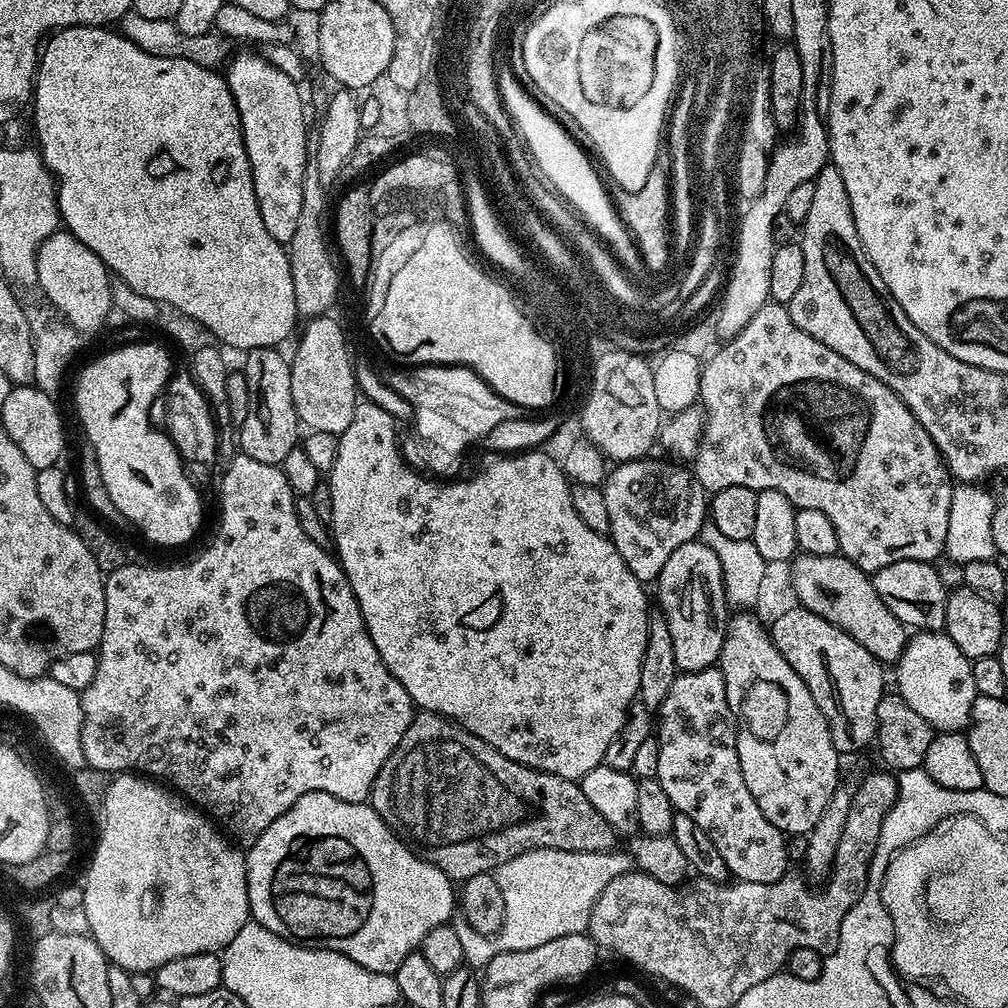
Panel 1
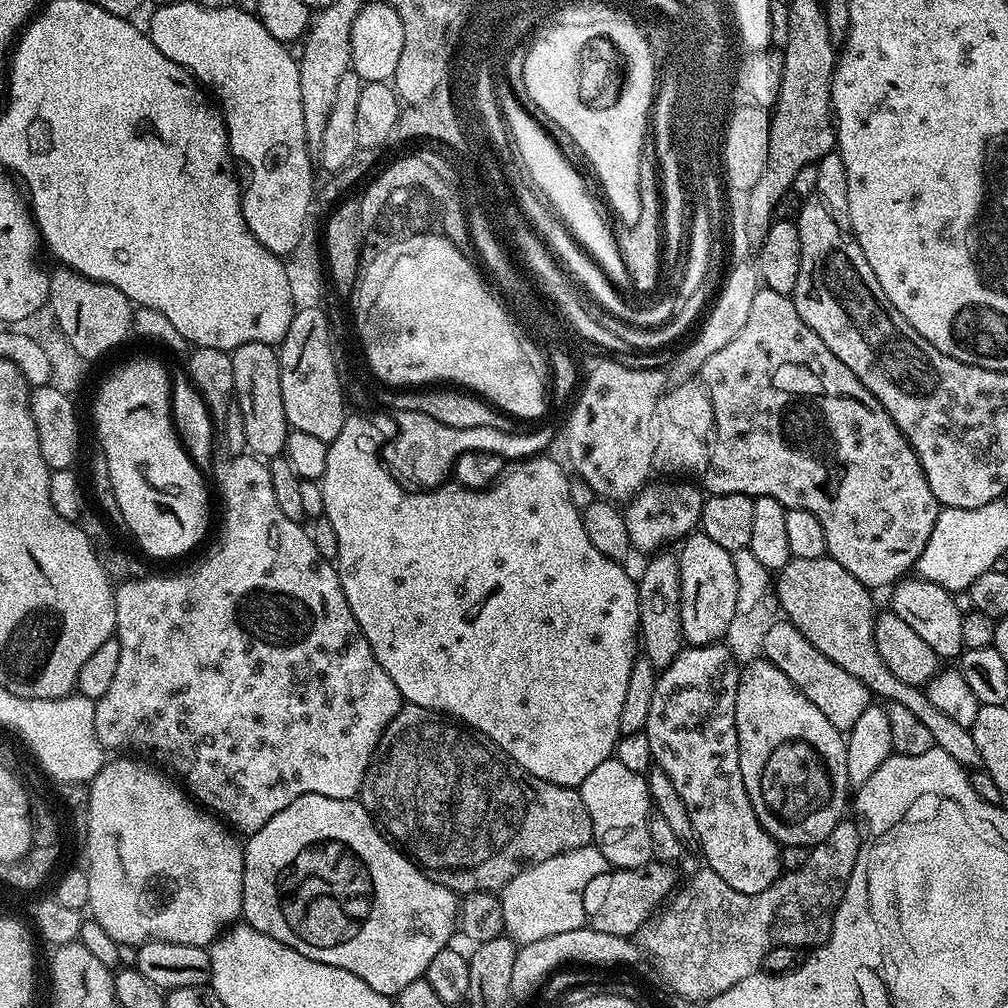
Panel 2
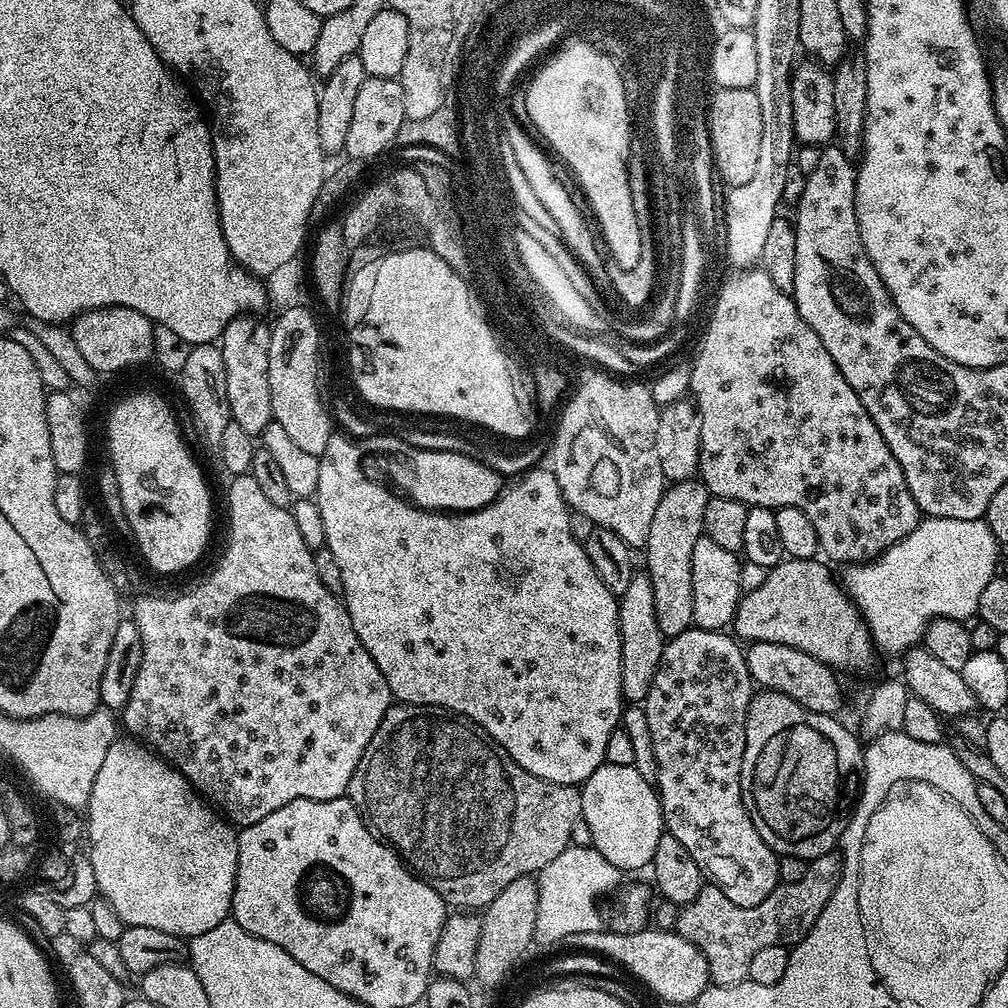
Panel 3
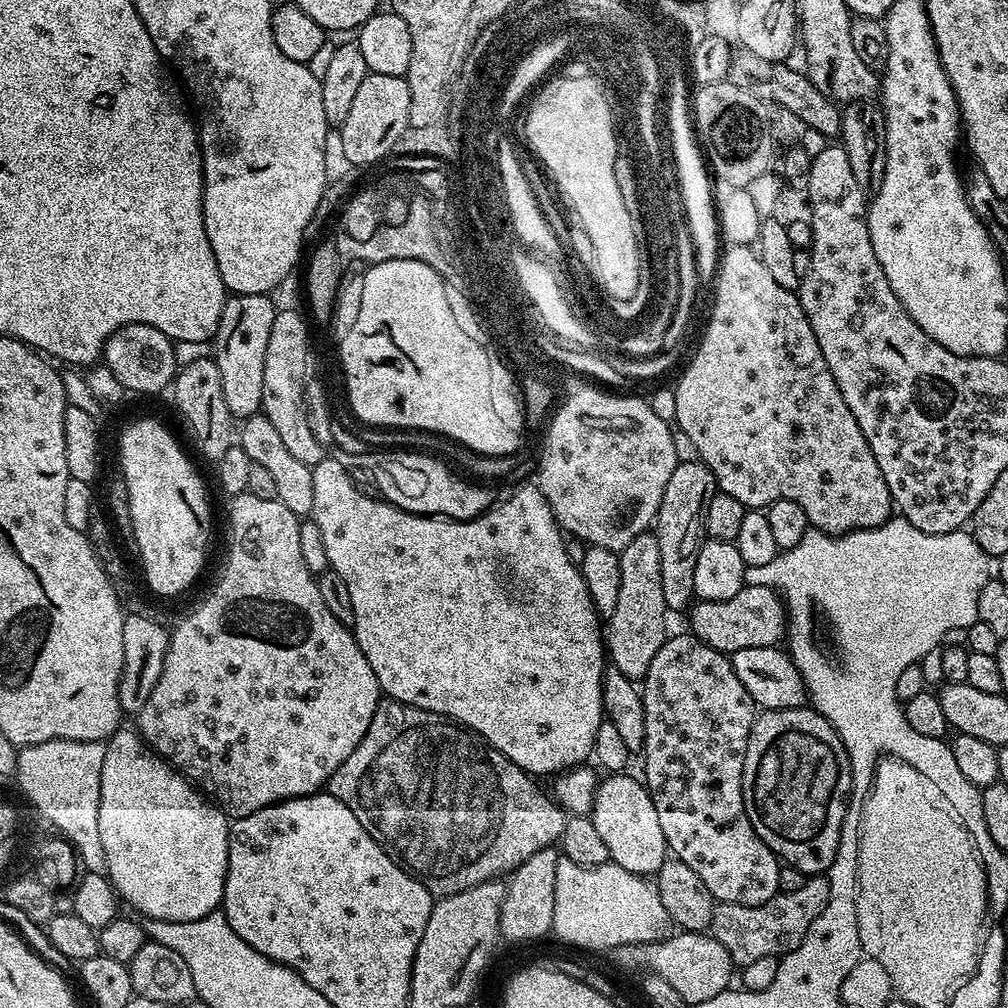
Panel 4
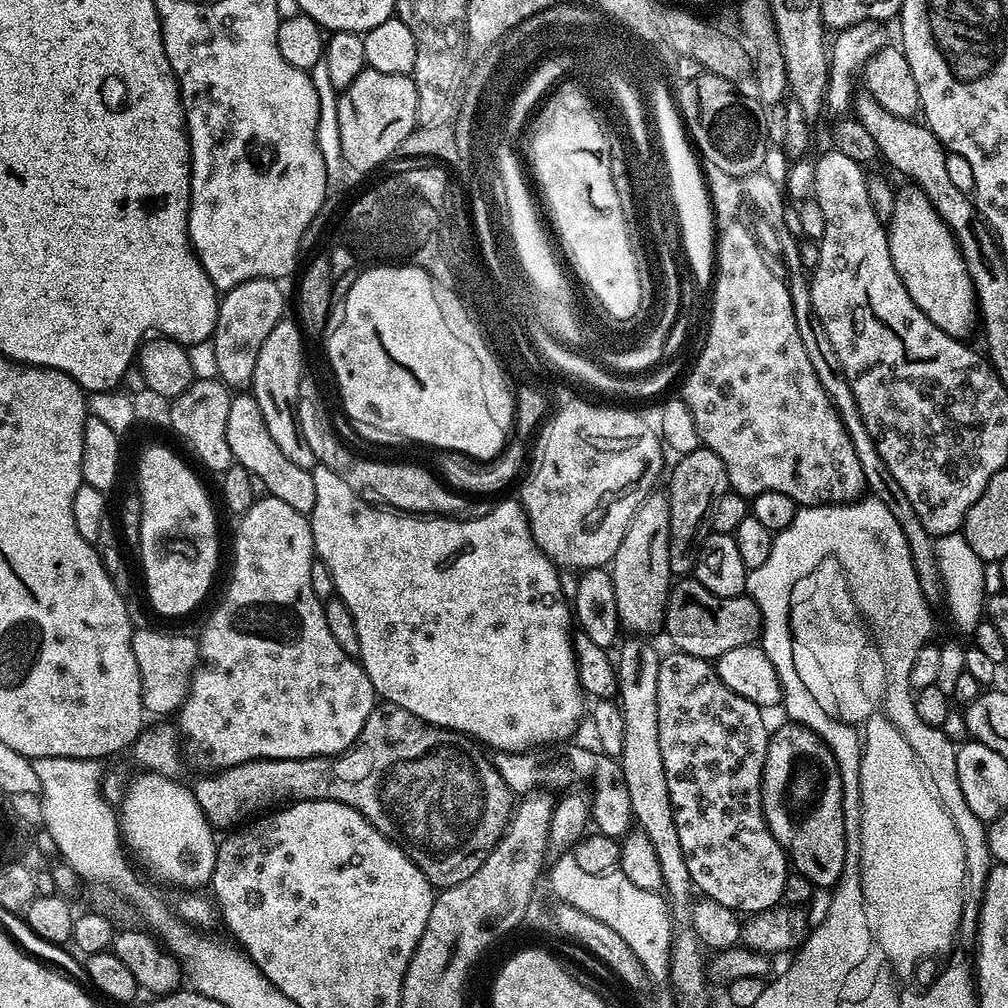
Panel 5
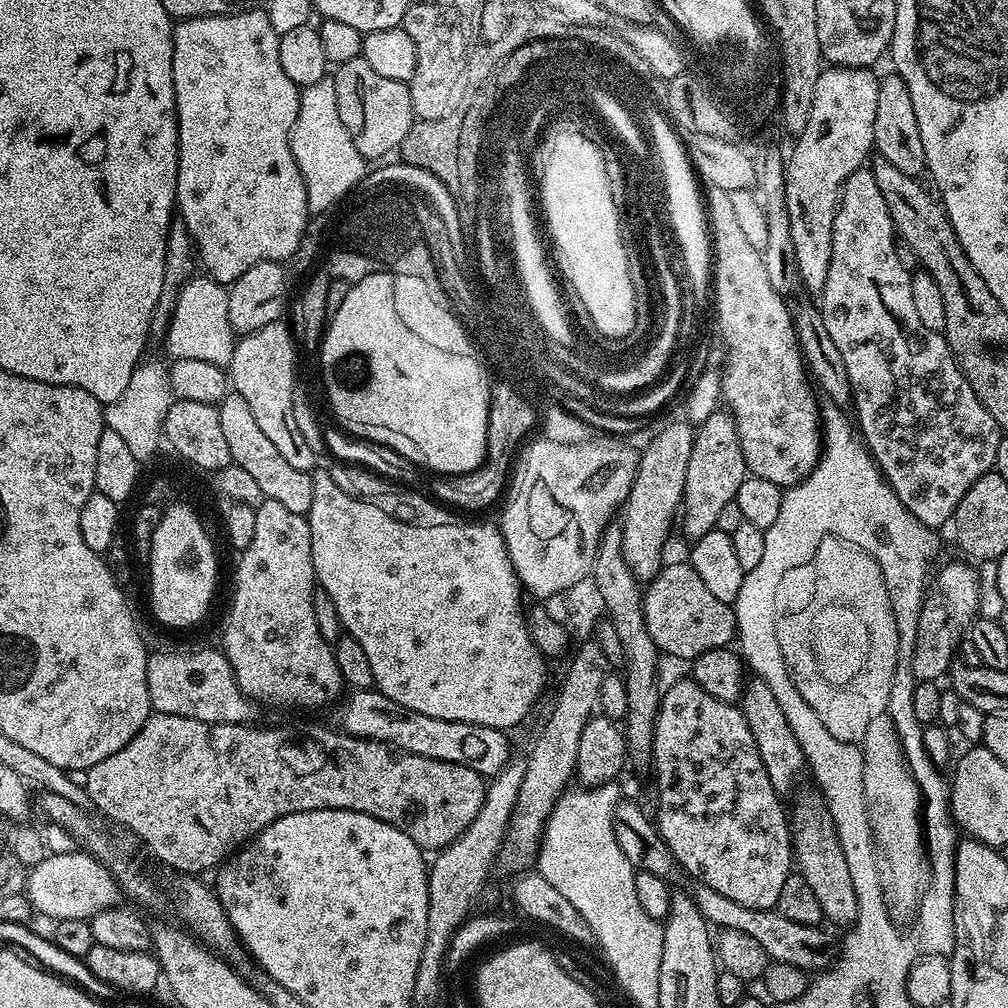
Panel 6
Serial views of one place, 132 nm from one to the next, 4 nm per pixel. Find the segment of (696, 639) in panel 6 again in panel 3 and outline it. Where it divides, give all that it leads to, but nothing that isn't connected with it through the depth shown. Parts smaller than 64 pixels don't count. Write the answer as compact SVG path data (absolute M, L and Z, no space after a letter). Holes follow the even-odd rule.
M813 558L811 560L790 560L783 559L779 564L775 564L774 567L767 569L763 573L764 576L760 580L760 585L757 588L752 588L743 593L740 598L740 605L736 607L736 619L734 621L734 629L736 628L735 635L744 642L778 642L782 646L794 646L798 650L802 650L806 654L810 654L814 658L818 658L818 662L827 664L829 668L833 670L839 670L844 672L868 672L876 664L876 655L878 655L878 649L876 647L876 641L872 639L872 631L868 629L868 623L864 621L864 615L856 609L856 605L852 603L847 591L832 577L832 572L824 564L819 564L819 559Z

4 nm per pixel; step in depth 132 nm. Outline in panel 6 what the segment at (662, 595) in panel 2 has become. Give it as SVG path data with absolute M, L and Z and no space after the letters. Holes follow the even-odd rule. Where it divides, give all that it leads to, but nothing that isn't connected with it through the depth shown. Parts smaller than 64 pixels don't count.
M717 410L710 414L695 429L690 450L690 462L686 462L686 480L684 482L684 532L689 541L701 540L715 529L718 513L726 507L726 502L736 499L738 486L742 486L748 467L742 454L736 423L727 411Z

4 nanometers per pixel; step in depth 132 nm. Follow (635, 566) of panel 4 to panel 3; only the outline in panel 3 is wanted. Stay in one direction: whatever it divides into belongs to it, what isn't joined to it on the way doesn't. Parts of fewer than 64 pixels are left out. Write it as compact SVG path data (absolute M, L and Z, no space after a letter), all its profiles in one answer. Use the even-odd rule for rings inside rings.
M640 570L630 578L626 594L618 597L620 605L620 633L622 634L622 690L628 702L643 702L650 694L650 682L660 665L666 638L658 630L658 618L654 618L654 586L650 586L647 571Z

